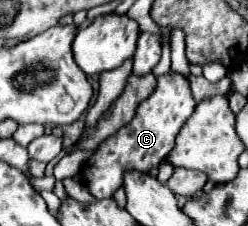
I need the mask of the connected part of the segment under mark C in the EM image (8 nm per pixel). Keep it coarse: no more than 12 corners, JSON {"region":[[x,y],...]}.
{"region":[[184,75],[156,77],[134,119],[80,177],[108,199],[126,169],[146,173],[172,151],[196,103]]}

